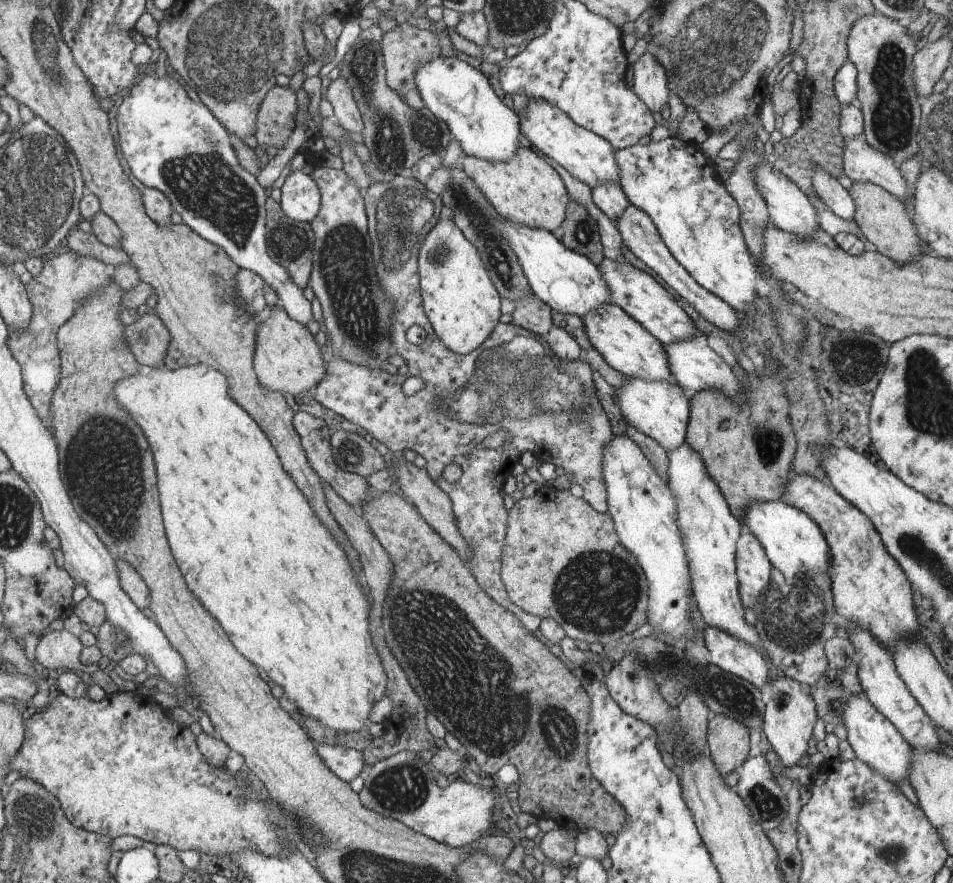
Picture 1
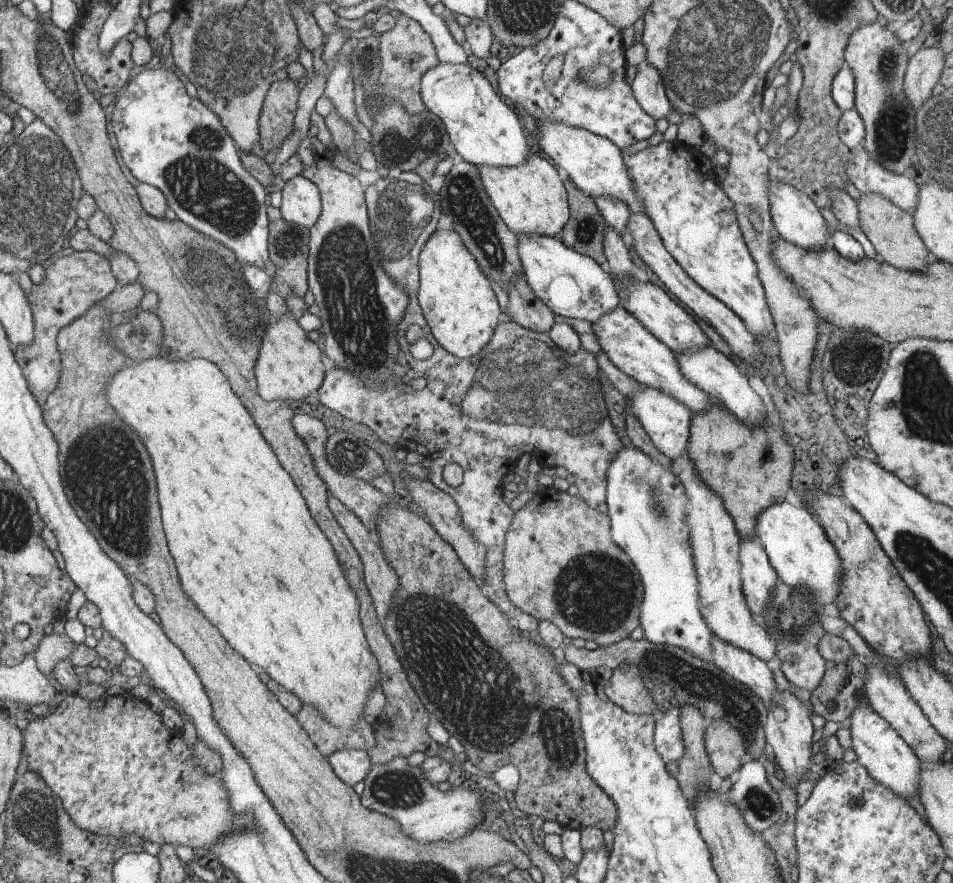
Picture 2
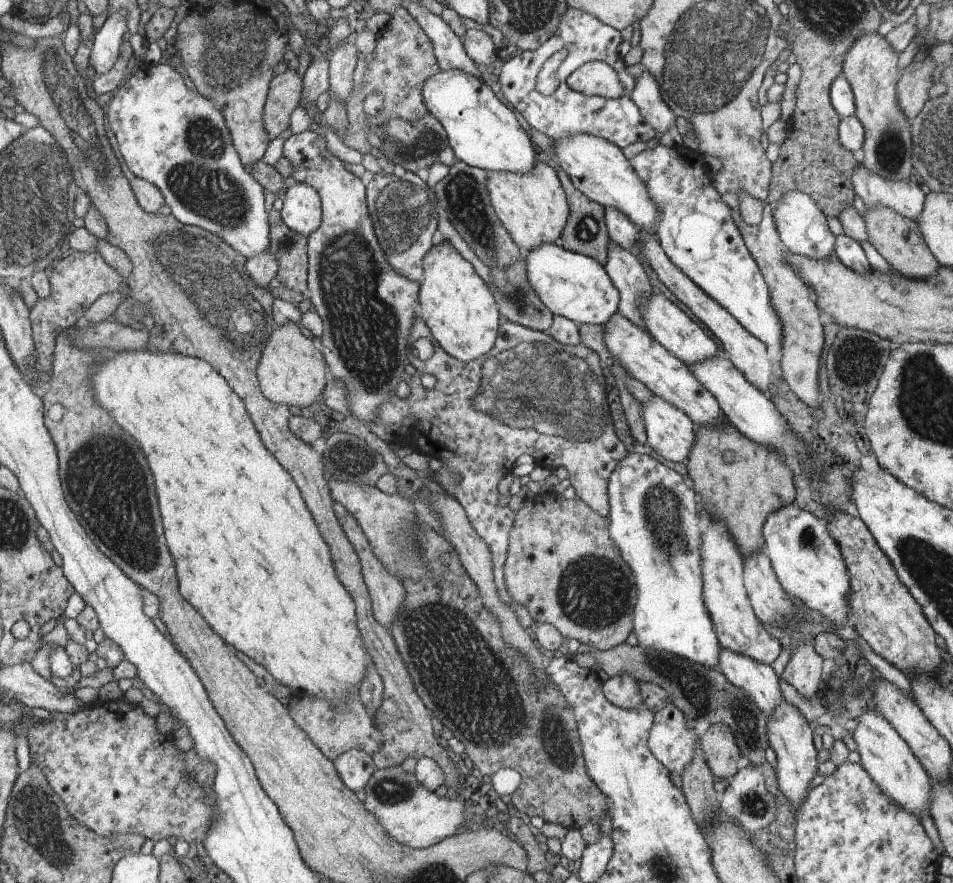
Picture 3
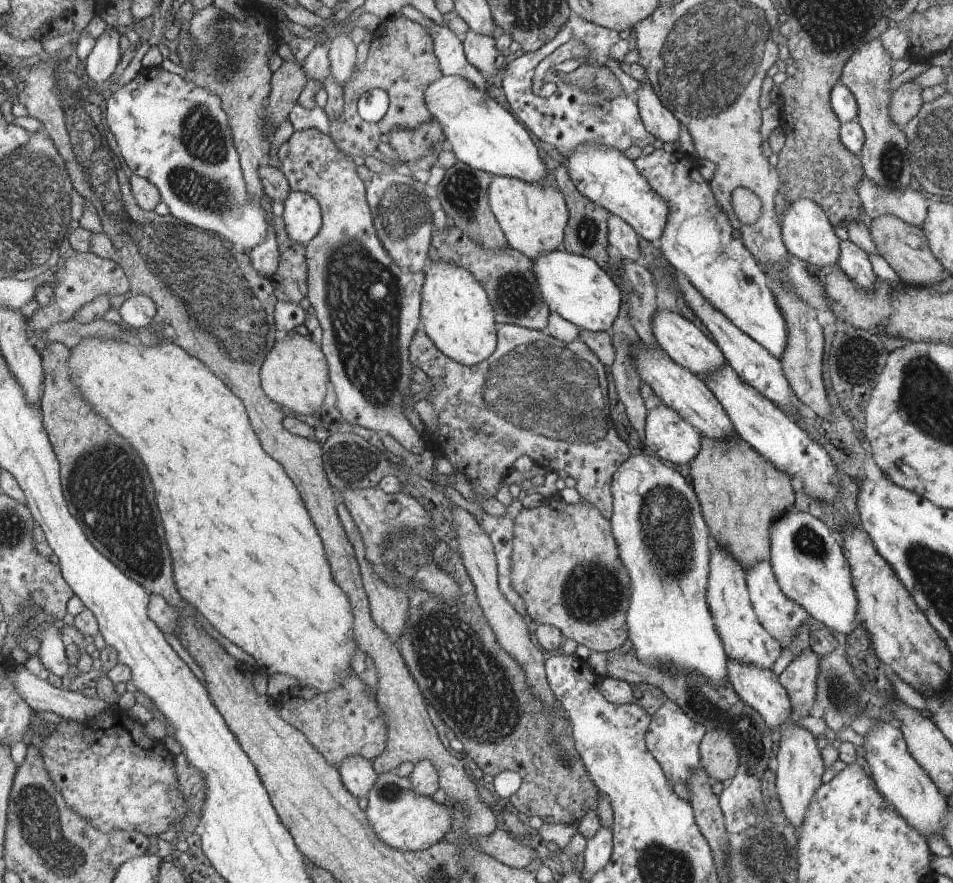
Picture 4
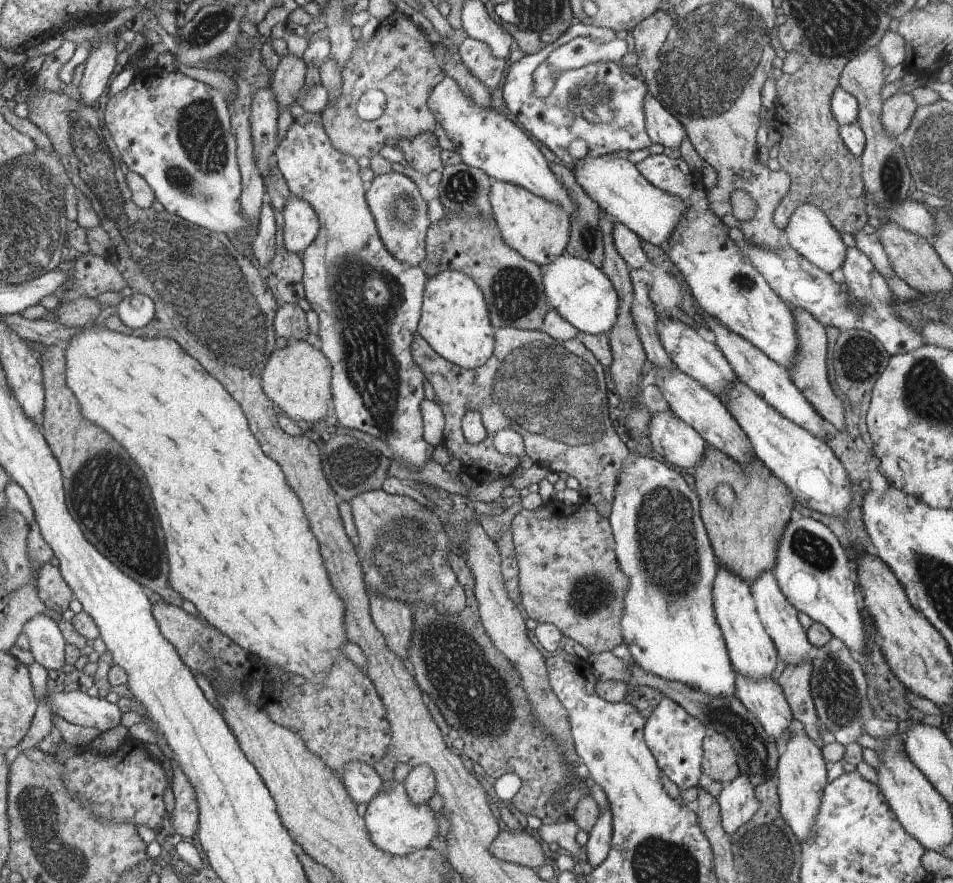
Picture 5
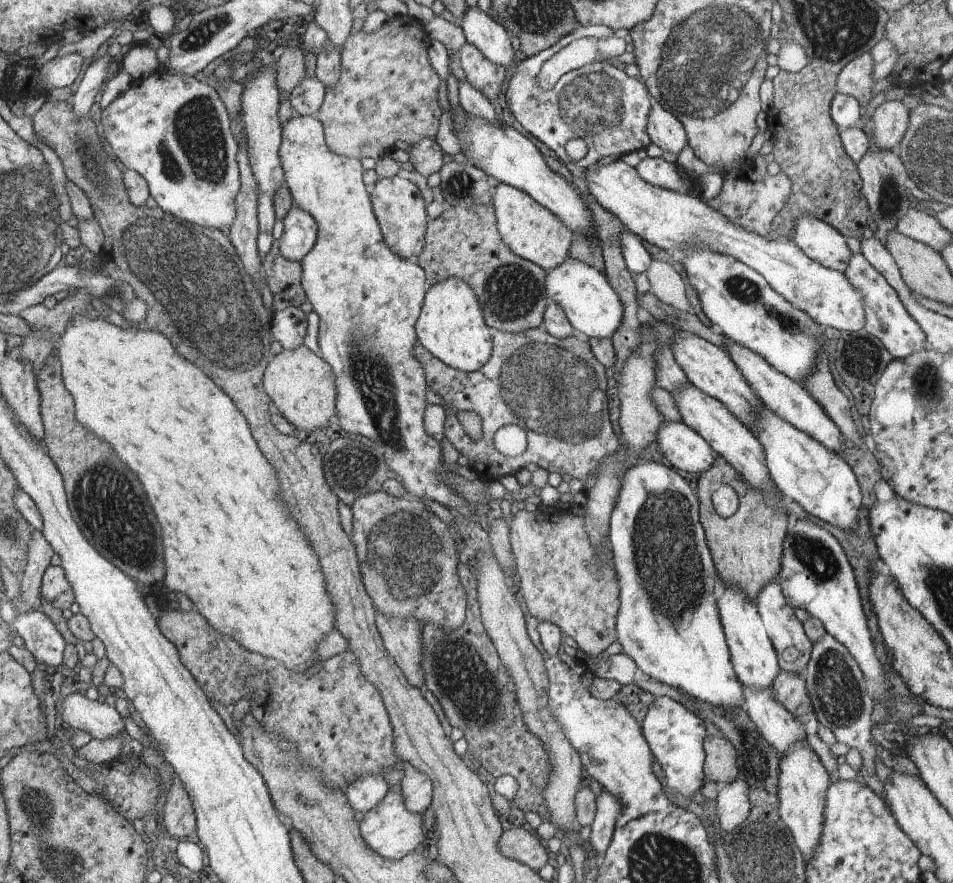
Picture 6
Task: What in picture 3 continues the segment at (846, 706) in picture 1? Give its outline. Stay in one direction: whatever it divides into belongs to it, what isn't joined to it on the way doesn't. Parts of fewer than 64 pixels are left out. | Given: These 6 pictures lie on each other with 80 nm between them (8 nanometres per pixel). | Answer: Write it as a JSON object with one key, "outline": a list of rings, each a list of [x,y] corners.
{"outline":[[[872,711],[862,714],[857,722],[853,738],[860,755],[860,764],[876,786],[882,790],[882,794],[892,798],[892,802],[896,802],[906,812],[914,814],[918,820],[921,820],[922,817],[919,815],[922,813],[931,816],[930,798],[933,781],[922,764],[916,760],[904,738],[881,715],[878,716]]]}

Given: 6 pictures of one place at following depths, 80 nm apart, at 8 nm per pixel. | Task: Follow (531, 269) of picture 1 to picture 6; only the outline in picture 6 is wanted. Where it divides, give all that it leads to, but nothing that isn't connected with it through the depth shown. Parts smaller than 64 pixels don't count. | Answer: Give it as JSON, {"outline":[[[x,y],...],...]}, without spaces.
{"outline":[[[568,258],[558,269],[547,271],[547,292],[550,301],[560,304],[566,318],[576,330],[591,338],[611,339],[624,318],[624,306],[618,292],[609,284],[607,277],[582,260]]]}

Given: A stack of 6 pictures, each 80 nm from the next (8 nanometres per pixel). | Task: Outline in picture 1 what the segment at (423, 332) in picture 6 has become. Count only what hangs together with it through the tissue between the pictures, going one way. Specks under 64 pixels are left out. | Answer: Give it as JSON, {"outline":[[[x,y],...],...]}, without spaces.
{"outline":[[[440,220],[428,232],[428,237],[424,238],[423,246],[420,246],[419,270],[424,311],[440,342],[454,351],[456,355],[470,354],[478,346],[483,345],[491,337],[496,324],[498,324],[500,294],[498,294],[496,286],[492,284],[486,268],[484,268],[480,252],[476,250],[476,246],[472,242],[466,240],[466,236],[460,232],[460,228],[453,220]]]}

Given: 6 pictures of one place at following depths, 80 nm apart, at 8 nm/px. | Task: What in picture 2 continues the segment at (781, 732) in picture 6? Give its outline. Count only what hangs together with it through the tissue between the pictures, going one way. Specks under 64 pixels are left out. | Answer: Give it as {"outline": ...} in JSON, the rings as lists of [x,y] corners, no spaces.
{"outline":[[[712,635],[710,661],[734,680],[752,689],[768,706],[777,685],[765,660]]]}

